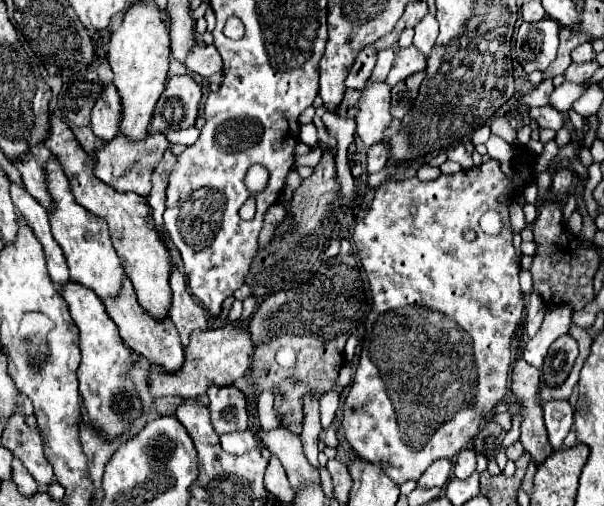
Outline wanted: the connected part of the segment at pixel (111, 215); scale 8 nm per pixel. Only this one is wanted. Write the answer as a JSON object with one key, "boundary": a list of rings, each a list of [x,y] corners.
{"boundary":[[[49,118],[49,136],[43,142],[55,156],[59,156],[59,162],[69,178],[71,192],[75,200],[87,208],[91,214],[97,214],[103,218],[109,226],[111,244],[121,260],[121,266],[127,274],[127,278],[133,282],[137,300],[143,308],[147,308],[155,318],[167,316],[167,306],[171,304],[171,288],[169,288],[169,272],[171,272],[171,254],[165,246],[165,242],[159,238],[155,226],[151,226],[151,210],[143,196],[137,196],[133,192],[117,192],[111,190],[111,186],[103,186],[93,174],[91,174],[91,158],[85,154],[85,150],[75,140],[69,126],[57,118]]]}

